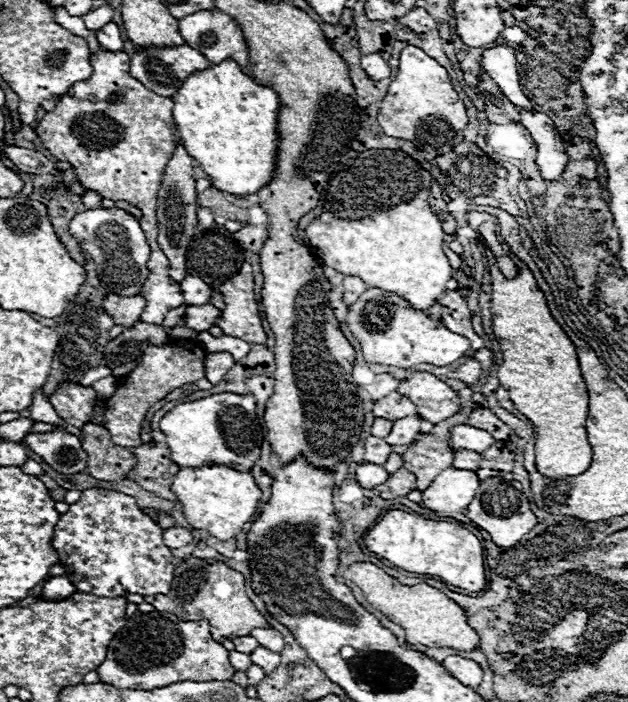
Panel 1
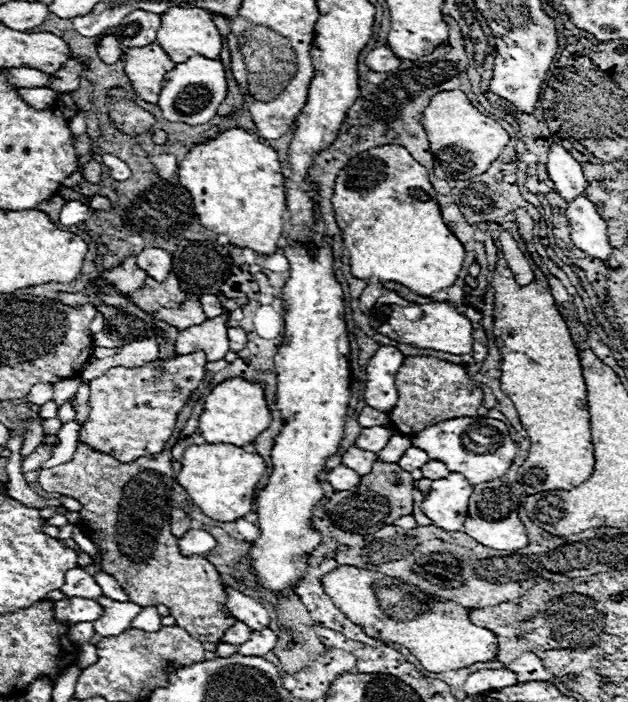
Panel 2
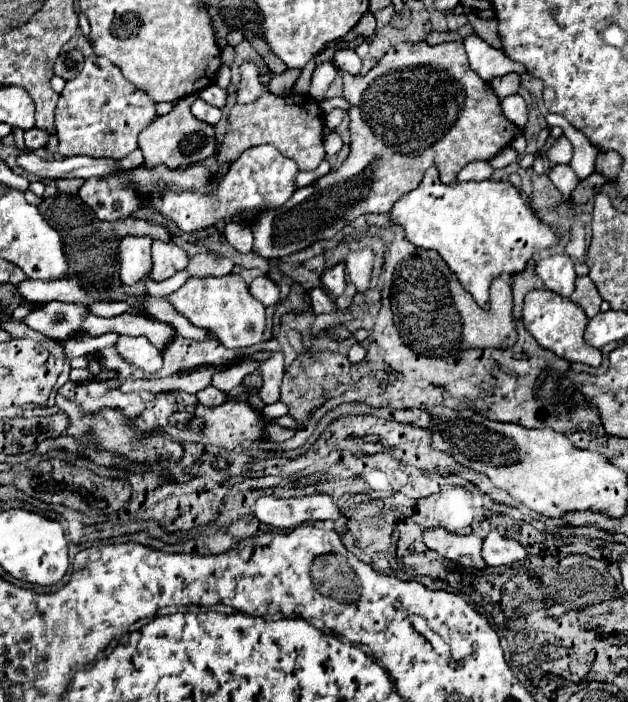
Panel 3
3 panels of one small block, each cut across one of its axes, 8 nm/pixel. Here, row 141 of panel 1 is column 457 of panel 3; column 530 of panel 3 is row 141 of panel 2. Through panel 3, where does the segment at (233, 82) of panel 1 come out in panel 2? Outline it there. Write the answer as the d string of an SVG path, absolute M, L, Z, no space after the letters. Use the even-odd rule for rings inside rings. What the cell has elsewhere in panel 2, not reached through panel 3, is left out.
M230 128L218 138L208 140L206 144L196 144L180 162L178 178L180 184L192 194L194 212L198 214L198 220L204 228L216 234L226 234L230 238L230 244L238 248L250 248L258 254L270 256L278 250L278 240L282 236L284 226L282 214L286 210L286 194L282 166L278 154L270 146L264 146L242 128Z

